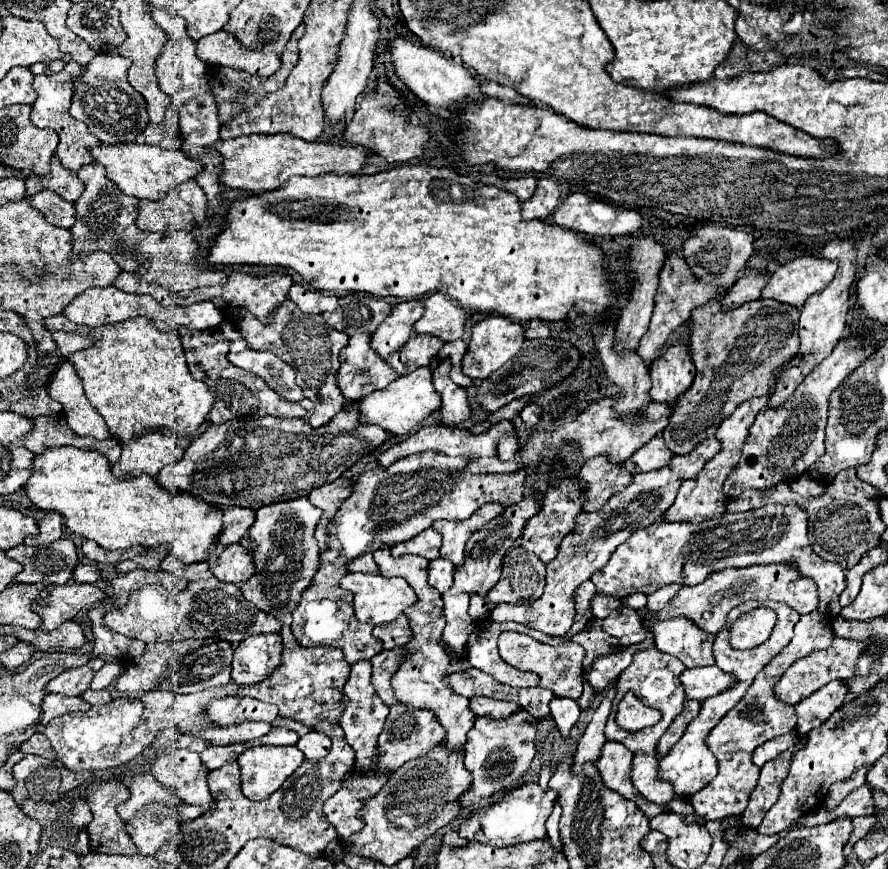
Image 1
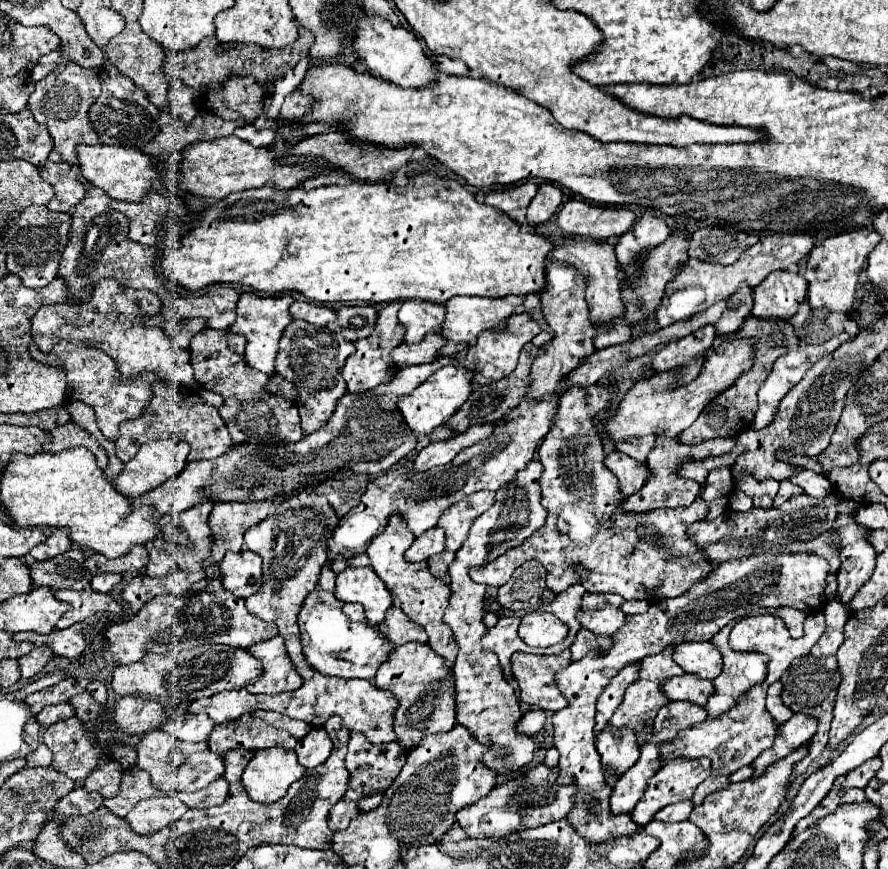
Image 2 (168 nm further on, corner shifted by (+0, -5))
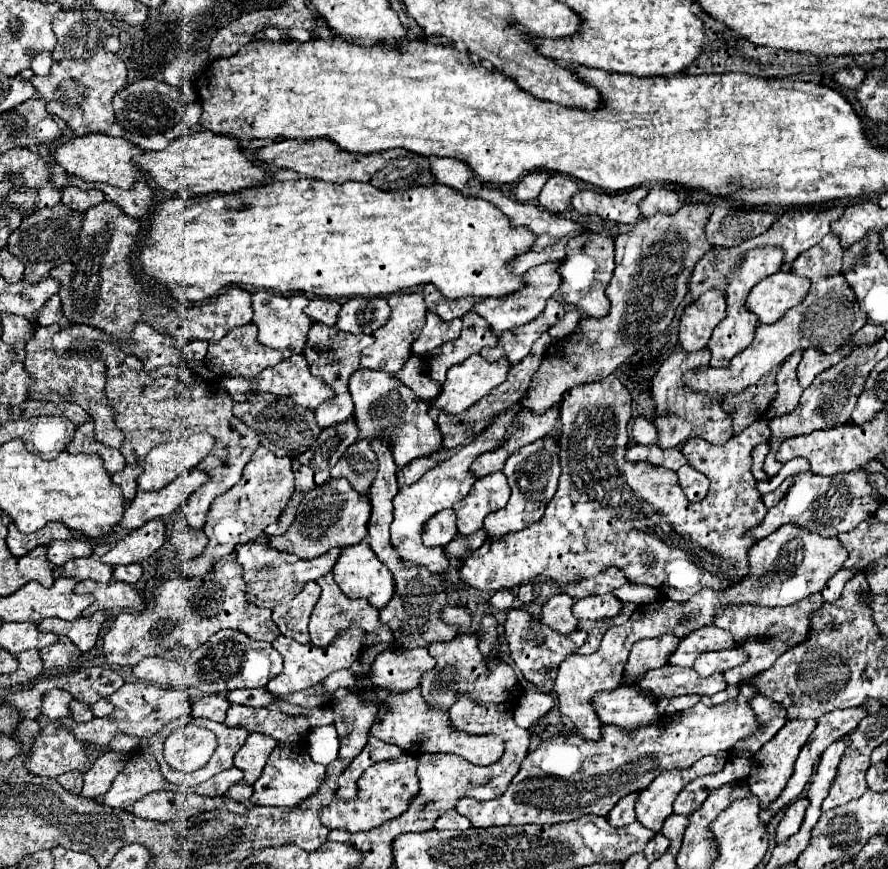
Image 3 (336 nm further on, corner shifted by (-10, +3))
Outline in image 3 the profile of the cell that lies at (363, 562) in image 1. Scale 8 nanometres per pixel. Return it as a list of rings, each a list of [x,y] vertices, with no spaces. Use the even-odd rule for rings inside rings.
[[[249,541],[245,545],[237,545],[235,553],[237,553],[237,561],[243,567],[243,579],[247,583],[249,601],[255,601],[255,605],[259,605],[259,607],[273,609],[279,603],[291,601],[307,581],[315,581],[315,579],[327,575],[333,569],[337,557],[341,555],[341,547],[333,547],[323,557],[317,557],[311,561],[301,561],[295,555],[275,551],[259,541]]]

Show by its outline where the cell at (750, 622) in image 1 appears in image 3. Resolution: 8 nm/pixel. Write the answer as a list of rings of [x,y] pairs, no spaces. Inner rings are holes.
[[[749,683],[739,689],[737,699],[713,707],[697,703],[675,717],[661,717],[657,725],[641,729],[637,737],[625,737],[619,729],[603,727],[601,741],[581,741],[577,733],[547,739],[525,757],[519,773],[501,797],[491,801],[461,799],[455,809],[465,815],[473,827],[503,825],[503,821],[513,825],[553,825],[573,821],[587,813],[607,817],[621,797],[645,789],[661,771],[685,769],[689,763],[695,763],[705,755],[733,749],[735,743],[759,731],[761,723],[751,707],[751,701],[759,691]]]

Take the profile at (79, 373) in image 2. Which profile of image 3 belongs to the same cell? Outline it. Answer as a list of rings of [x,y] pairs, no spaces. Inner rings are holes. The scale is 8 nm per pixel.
[[[57,324],[51,327],[37,327],[33,337],[27,341],[27,357],[25,357],[25,369],[35,379],[29,399],[39,401],[73,401],[81,405],[93,419],[95,419],[95,437],[97,441],[103,441],[109,447],[119,449],[123,443],[121,429],[115,425],[115,409],[111,407],[111,401],[105,395],[105,381],[107,381],[107,369],[105,361],[89,355],[89,353],[69,353],[69,355],[57,355],[51,339],[61,328]]]

